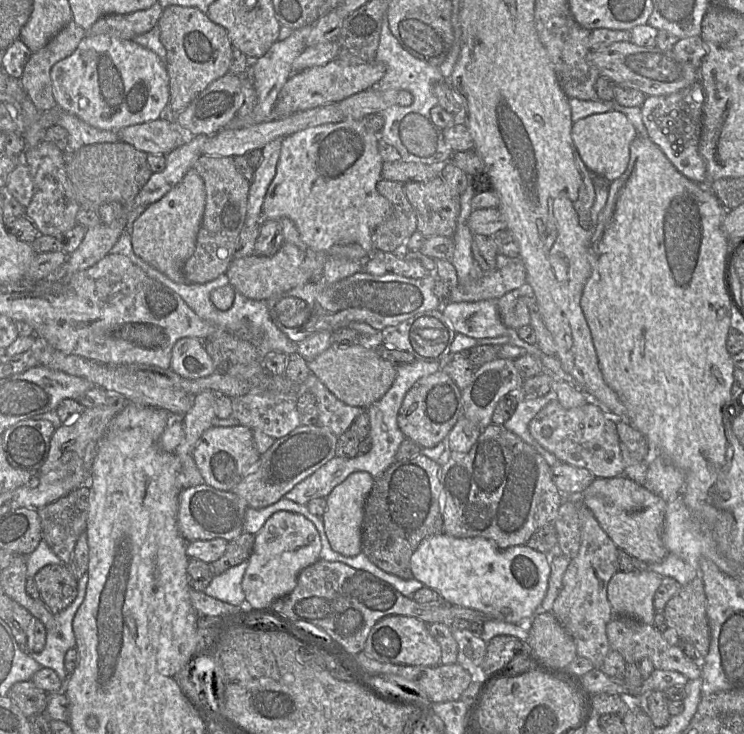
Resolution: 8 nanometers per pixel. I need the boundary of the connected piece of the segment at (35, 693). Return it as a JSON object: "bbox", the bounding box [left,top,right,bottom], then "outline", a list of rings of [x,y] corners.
{"bbox":[8,680,47,718],"outline":[[[32,680],[15,683],[10,688],[8,697],[27,718],[46,714],[47,693]]]}

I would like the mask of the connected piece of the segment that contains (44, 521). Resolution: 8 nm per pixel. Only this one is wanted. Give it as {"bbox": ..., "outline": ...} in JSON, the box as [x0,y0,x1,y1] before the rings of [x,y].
{"bbox":[36,485,89,564],"outline":[[[89,485],[36,509],[41,520],[42,538],[63,564],[71,561],[76,542],[87,529]]]}

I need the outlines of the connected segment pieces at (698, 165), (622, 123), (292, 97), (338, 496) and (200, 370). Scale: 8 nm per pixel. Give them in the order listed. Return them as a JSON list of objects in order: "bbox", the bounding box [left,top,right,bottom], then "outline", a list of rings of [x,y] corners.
[{"bbox":[641,79,707,186],"outline":[[[698,79],[678,92],[646,97],[641,106],[641,114],[649,139],[659,147],[673,166],[687,179],[700,186],[707,186],[706,166],[698,151],[703,104],[704,89]]]},{"bbox":[571,110,637,182],"outline":[[[613,110],[582,118],[572,123],[571,128],[572,141],[586,168],[608,182],[618,179],[627,169],[630,145],[637,136],[635,127],[627,117]]]},{"bbox":[274,58,385,118],"outline":[[[337,58],[325,65],[295,72],[287,79],[278,94],[274,106],[276,117],[284,118],[297,112],[338,103],[356,93],[372,89],[377,86],[385,72],[385,66],[378,61],[350,65],[342,63]]]},{"bbox":[321,471,375,557],"outline":[[[366,471],[352,473],[327,496],[327,509],[321,517],[325,533],[334,551],[354,557],[362,551],[362,522],[364,504],[372,490],[375,478]]]},{"bbox":[170,337,216,379],"outline":[[[192,337],[181,338],[174,344],[170,369],[186,379],[204,378],[216,372],[204,342]]]}]

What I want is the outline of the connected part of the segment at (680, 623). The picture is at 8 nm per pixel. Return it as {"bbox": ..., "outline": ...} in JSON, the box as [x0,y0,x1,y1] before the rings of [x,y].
{"bbox":[663,577,710,658],"outline":[[[697,577],[682,586],[663,611],[667,626],[674,629],[680,638],[691,642],[701,658],[706,657],[710,647],[706,606],[704,584]]]}

